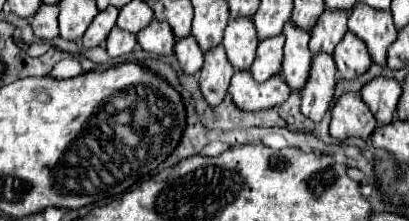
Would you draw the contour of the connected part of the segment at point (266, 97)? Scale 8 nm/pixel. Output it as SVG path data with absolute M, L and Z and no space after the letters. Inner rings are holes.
M237 71L231 79L229 93L239 109L261 111L261 109L281 105L289 97L291 89L287 83L283 83L281 75L275 75L263 83L257 83L249 71Z

